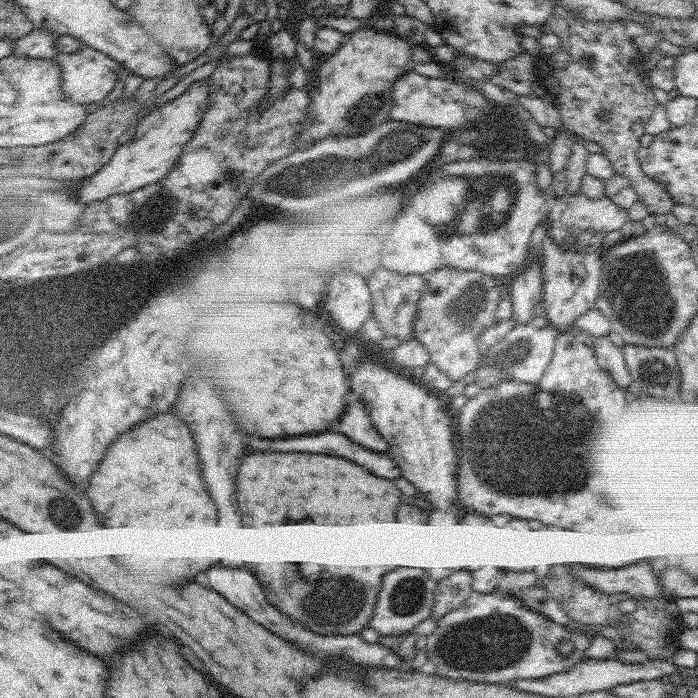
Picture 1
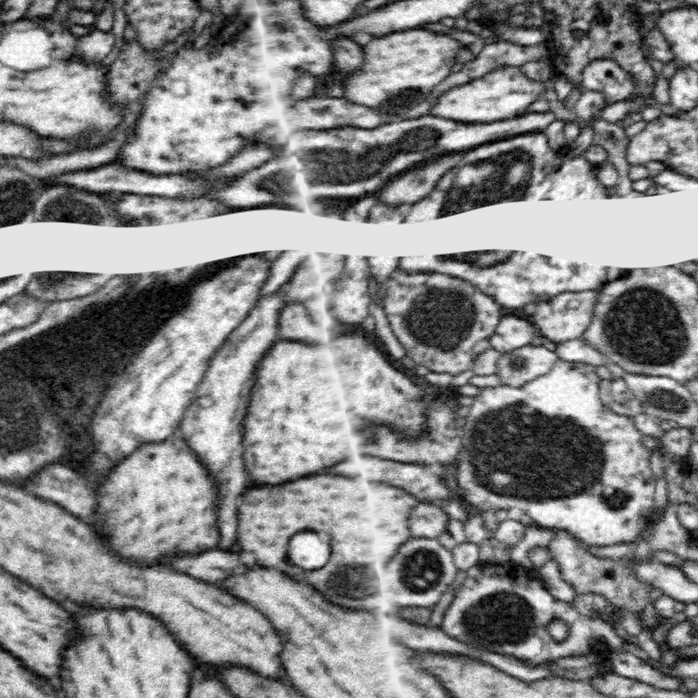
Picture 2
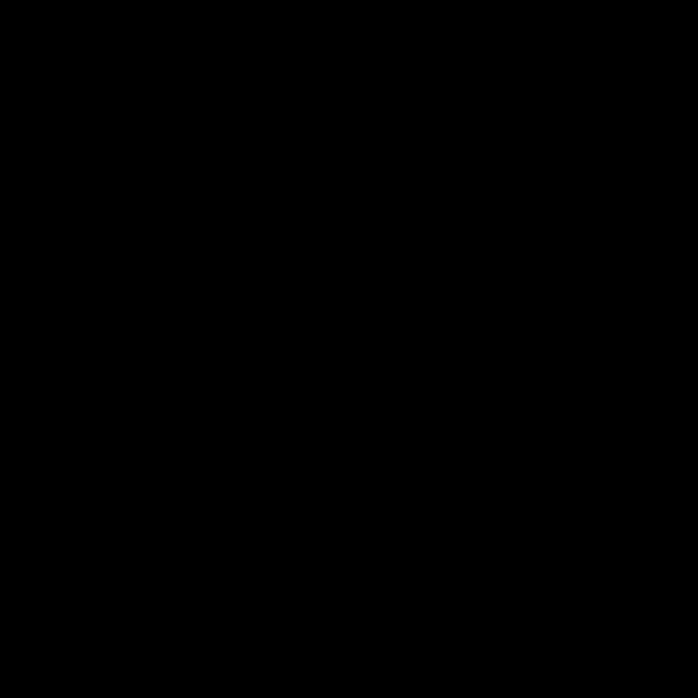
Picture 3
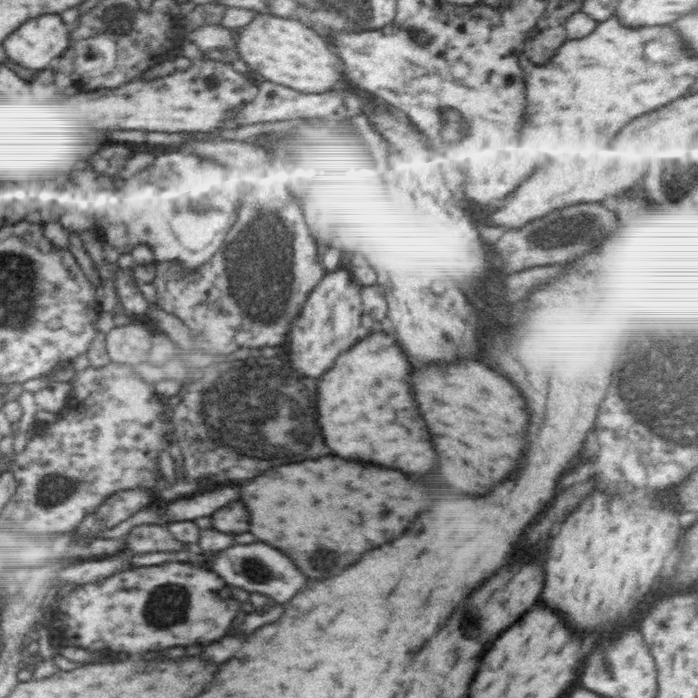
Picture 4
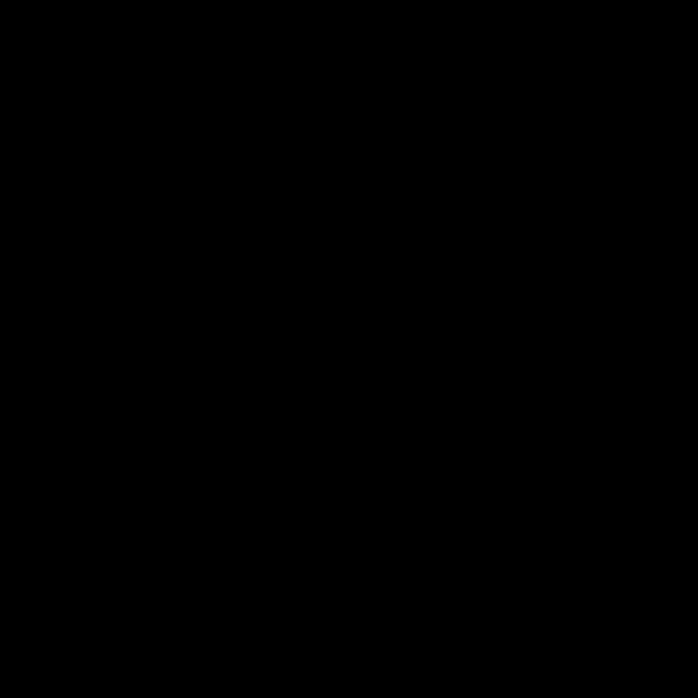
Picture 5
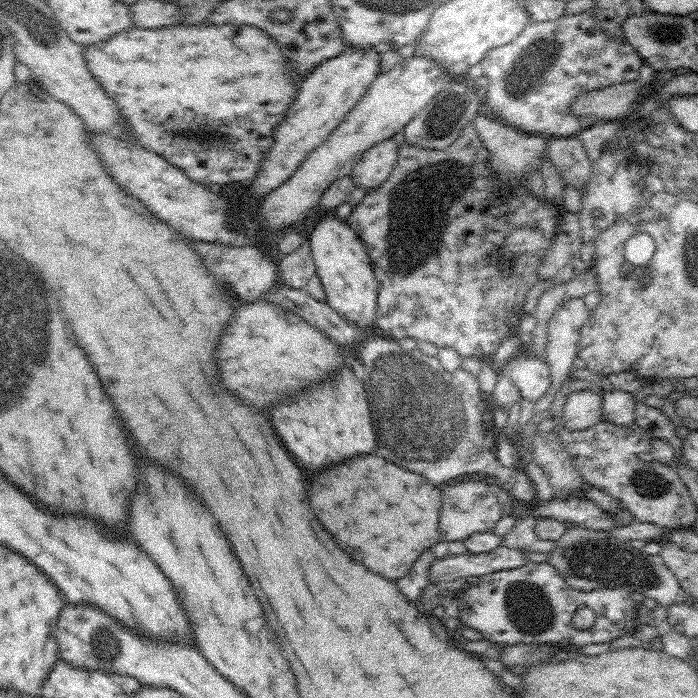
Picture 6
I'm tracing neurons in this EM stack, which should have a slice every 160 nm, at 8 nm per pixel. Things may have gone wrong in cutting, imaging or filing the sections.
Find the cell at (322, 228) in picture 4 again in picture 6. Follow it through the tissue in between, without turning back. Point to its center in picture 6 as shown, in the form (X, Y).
(377, 164)

